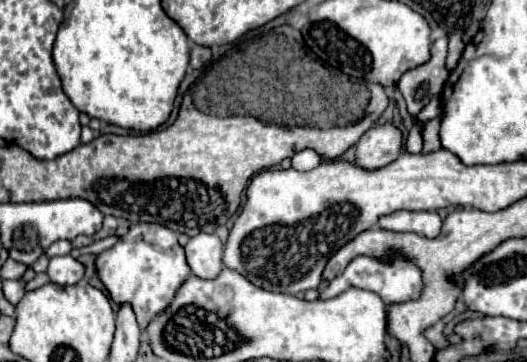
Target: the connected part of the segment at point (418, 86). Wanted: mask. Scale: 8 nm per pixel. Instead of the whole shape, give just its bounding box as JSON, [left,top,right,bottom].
[400,35,448,115]

